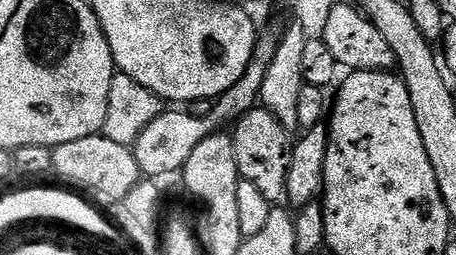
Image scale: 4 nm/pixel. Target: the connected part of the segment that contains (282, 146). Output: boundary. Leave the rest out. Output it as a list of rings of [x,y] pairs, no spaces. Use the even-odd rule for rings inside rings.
[[[257,108],[240,117],[230,137],[234,148],[234,160],[238,164],[241,179],[254,184],[254,188],[258,188],[258,192],[262,192],[262,196],[266,196],[268,202],[283,203],[286,192],[286,172],[292,155],[289,131],[284,130],[282,124],[278,124],[278,120],[274,120],[274,116],[270,116],[268,110]]]

